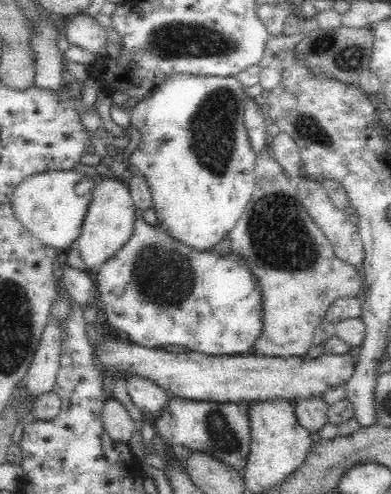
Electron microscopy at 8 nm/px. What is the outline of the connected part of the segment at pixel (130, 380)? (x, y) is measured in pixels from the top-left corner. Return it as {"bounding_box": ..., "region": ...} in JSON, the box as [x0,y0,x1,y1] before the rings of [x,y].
{"bounding_box":[124,373,169,415],"region":[[[135,373],[126,375],[124,379],[130,399],[141,411],[147,411],[155,415],[168,404],[169,393],[157,383]]]}

